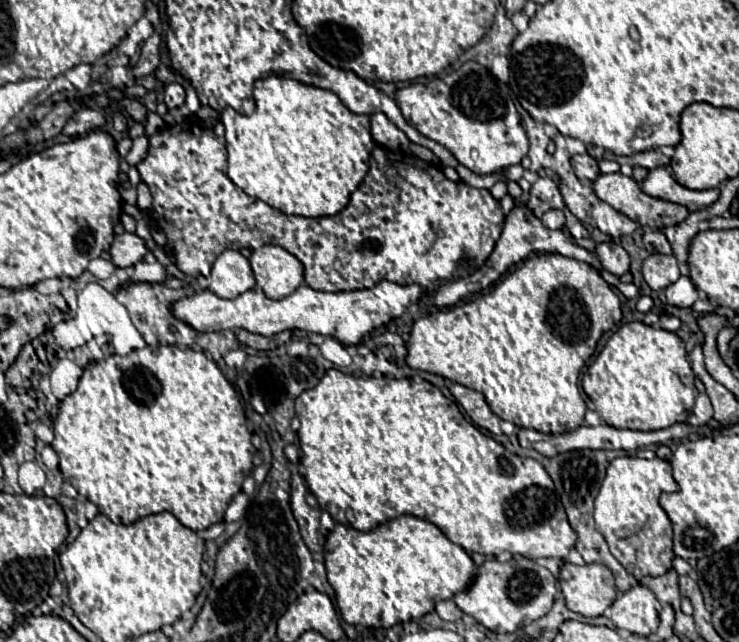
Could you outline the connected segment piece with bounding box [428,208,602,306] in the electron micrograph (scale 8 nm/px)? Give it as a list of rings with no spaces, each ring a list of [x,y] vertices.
[[[512,208],[512,212],[506,216],[506,222],[504,222],[504,228],[502,228],[502,234],[492,250],[492,254],[488,256],[486,264],[482,268],[478,268],[476,272],[472,272],[468,278],[458,278],[454,282],[448,282],[448,284],[442,284],[438,290],[434,292],[428,292],[428,298],[434,300],[434,304],[438,306],[452,306],[456,304],[458,300],[462,300],[464,296],[468,294],[474,294],[474,292],[480,292],[484,288],[488,288],[492,282],[496,282],[510,266],[522,262],[524,258],[528,258],[528,254],[532,252],[558,252],[562,256],[574,256],[576,260],[582,260],[586,264],[590,264],[592,268],[596,268],[598,272],[602,272],[602,264],[600,260],[596,258],[596,254],[572,244],[562,230],[550,230],[542,224],[540,218],[534,216],[532,210],[528,208]]]

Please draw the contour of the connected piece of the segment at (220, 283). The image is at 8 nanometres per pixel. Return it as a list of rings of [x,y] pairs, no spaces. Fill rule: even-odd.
[[[224,250],[212,264],[208,290],[220,298],[236,298],[256,286],[250,262],[238,250]]]

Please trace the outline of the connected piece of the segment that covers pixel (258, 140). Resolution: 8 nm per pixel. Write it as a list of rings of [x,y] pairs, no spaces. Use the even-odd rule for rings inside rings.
[[[270,76],[270,78],[256,80],[254,82],[254,102],[256,102],[256,108],[254,108],[254,112],[250,116],[238,114],[232,108],[226,108],[222,112],[222,116],[220,116],[220,120],[226,126],[228,176],[232,178],[232,182],[238,188],[242,188],[248,196],[260,198],[260,200],[264,200],[266,204],[270,204],[272,208],[276,208],[276,210],[280,210],[284,214],[296,214],[296,216],[306,216],[306,218],[318,218],[318,216],[338,214],[348,204],[350,194],[358,188],[358,184],[362,182],[362,178],[368,172],[368,158],[370,158],[370,152],[374,148],[374,140],[372,140],[372,134],[370,134],[370,118],[366,114],[354,114],[354,112],[350,112],[342,104],[342,100],[334,92],[330,92],[330,90],[322,90],[322,88],[316,88],[316,86],[310,86],[310,84],[302,84],[302,82],[290,80],[290,78],[280,78],[280,76]]]

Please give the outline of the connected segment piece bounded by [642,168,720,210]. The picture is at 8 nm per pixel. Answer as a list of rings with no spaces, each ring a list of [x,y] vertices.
[[[666,168],[650,170],[646,180],[642,182],[642,190],[650,196],[670,200],[670,202],[676,202],[676,204],[682,204],[682,206],[690,206],[690,208],[694,206],[694,208],[700,208],[700,210],[712,206],[720,196],[718,188],[690,190],[690,188],[678,184]]]

